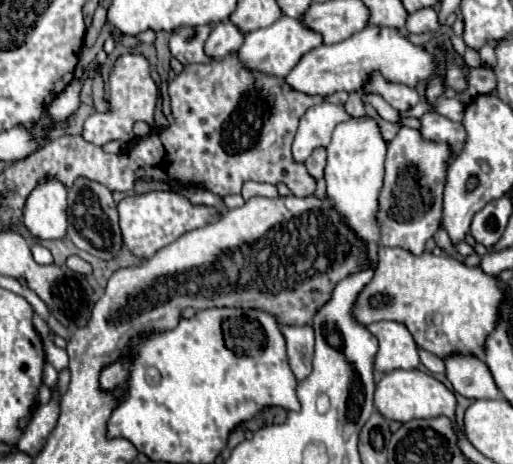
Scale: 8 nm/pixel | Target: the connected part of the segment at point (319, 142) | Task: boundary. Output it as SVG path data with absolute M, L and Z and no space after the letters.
M322 102L318 106L312 106L306 110L306 114L300 118L300 126L294 138L292 154L296 162L304 162L316 146L328 146L330 134L336 124L344 122L344 118L350 118L344 110L344 106Z

